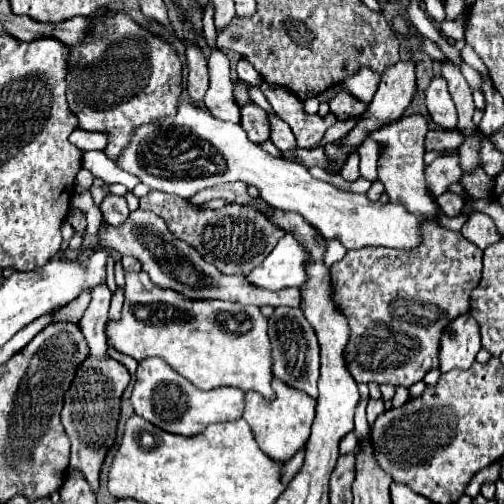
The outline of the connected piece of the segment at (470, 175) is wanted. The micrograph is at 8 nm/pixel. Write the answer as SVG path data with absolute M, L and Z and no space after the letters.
M482 166L474 168L472 172L466 172L462 178L460 178L460 184L462 188L468 192L470 198L488 198L490 196L490 190L492 190L492 178L484 172Z

